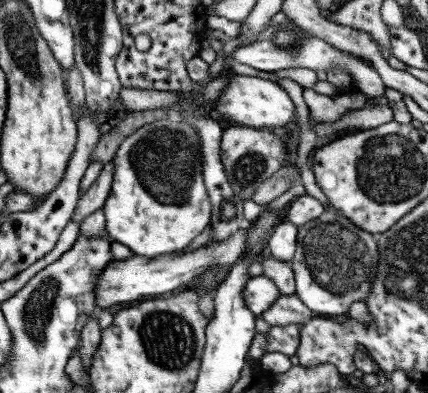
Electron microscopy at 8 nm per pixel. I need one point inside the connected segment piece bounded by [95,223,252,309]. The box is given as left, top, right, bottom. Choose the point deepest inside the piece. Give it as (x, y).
(137, 278)

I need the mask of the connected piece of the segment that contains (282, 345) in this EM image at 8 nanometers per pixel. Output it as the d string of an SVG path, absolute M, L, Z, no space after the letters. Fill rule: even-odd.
M300 324L270 326L266 334L256 332L247 356L260 358L269 352L282 352L289 357L296 355L300 345L300 327L302 327Z

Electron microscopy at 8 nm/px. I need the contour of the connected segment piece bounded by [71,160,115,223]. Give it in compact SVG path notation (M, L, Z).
M112 160L104 164L98 179L82 194L74 215L72 216L72 222L82 223L84 219L92 215L96 210L104 207L105 201L110 193L110 187L112 187L114 174L114 164Z

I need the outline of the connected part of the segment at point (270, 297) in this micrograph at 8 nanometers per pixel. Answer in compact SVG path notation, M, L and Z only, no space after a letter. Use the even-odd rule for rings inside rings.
M266 276L250 278L244 290L244 303L255 315L266 312L280 296L281 292L276 284Z

